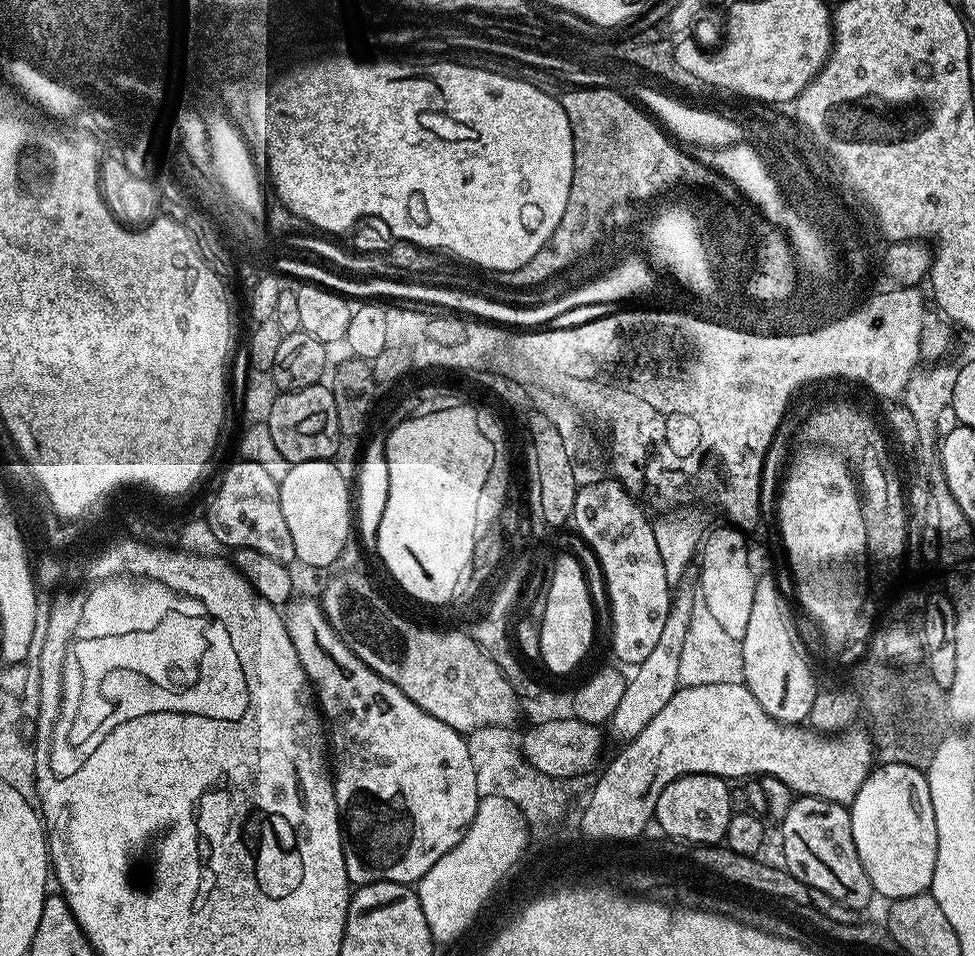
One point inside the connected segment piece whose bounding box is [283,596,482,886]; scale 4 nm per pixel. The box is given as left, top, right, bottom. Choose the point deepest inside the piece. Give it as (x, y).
(405, 789)

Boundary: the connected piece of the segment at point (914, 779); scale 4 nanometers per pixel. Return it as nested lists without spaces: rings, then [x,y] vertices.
[[[880,764],[873,767],[872,773],[862,782],[858,794],[852,799],[850,805],[852,813],[852,833],[854,834],[854,846],[858,846],[858,858],[862,858],[862,866],[872,883],[873,892],[881,892],[883,896],[889,896],[893,900],[901,900],[907,896],[913,896],[919,892],[928,892],[932,886],[934,870],[936,869],[936,847],[938,846],[938,834],[934,822],[934,802],[930,802],[930,786],[928,777],[923,771],[914,766],[902,766],[901,764]]]

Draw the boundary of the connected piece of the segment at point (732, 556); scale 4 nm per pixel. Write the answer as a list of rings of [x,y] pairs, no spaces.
[[[723,526],[716,528],[703,537],[702,547],[698,552],[698,564],[700,560],[700,584],[698,583],[698,596],[702,601],[703,611],[708,612],[718,621],[718,626],[730,634],[730,638],[743,640],[746,634],[746,626],[750,623],[750,606],[754,602],[754,586],[756,575],[750,570],[750,562],[746,562],[749,541],[744,541],[745,533],[735,526]]]

